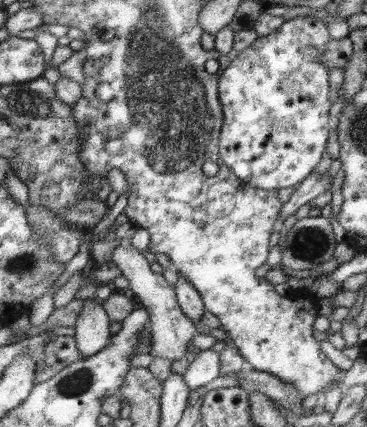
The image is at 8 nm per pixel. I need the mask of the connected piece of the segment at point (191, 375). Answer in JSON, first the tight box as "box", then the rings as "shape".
{"box":[182,349,221,390],"shape":[[[211,349],[202,350],[191,362],[186,373],[182,375],[185,383],[189,385],[189,390],[196,390],[199,386],[204,386],[221,376],[220,355]]]}

